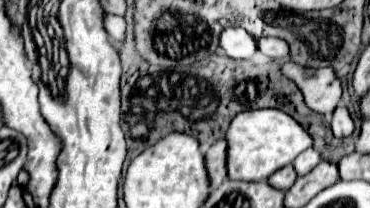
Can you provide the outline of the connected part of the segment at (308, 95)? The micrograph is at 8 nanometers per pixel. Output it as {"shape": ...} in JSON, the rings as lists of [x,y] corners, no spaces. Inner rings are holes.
{"shape":[[[283,62],[281,72],[299,86],[299,90],[305,96],[305,104],[313,112],[323,114],[325,118],[333,114],[335,106],[341,100],[341,90],[343,90],[341,80],[337,78],[333,68],[309,70],[309,68],[297,66],[295,62]]]}

